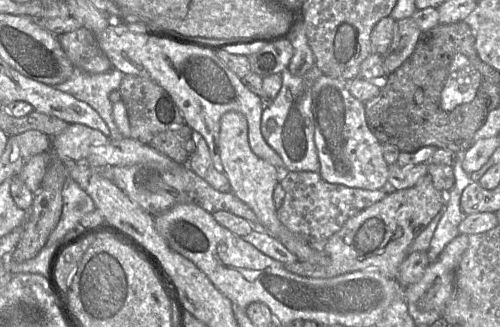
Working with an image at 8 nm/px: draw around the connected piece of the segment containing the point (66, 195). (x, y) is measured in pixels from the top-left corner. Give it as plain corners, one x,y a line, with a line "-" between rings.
67,180
63,191
63,208
60,220
49,235
45,246
51,246
65,235
81,218
96,209
93,199
75,182

